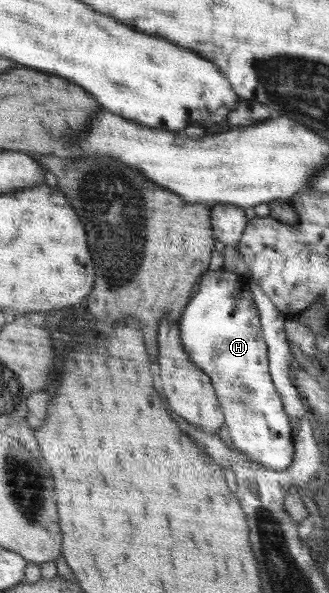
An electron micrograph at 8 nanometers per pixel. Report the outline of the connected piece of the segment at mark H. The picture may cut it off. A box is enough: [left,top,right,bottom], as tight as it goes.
[180,269,296,470]

